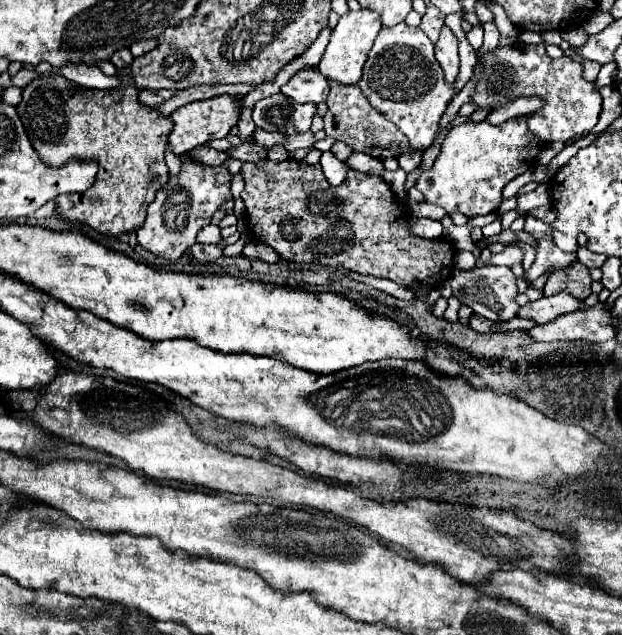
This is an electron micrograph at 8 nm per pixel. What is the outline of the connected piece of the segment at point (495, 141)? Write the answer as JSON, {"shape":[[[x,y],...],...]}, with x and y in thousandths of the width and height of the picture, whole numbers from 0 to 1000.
{"shape":[[[847,181],[818,187],[805,197],[748,191],[748,197],[732,197],[719,209],[699,260],[670,282],[670,298],[683,307],[686,320],[699,320],[719,329],[719,335],[738,332],[754,345],[783,339],[802,329],[805,298],[857,263],[870,238],[873,222],[847,203]]]}

